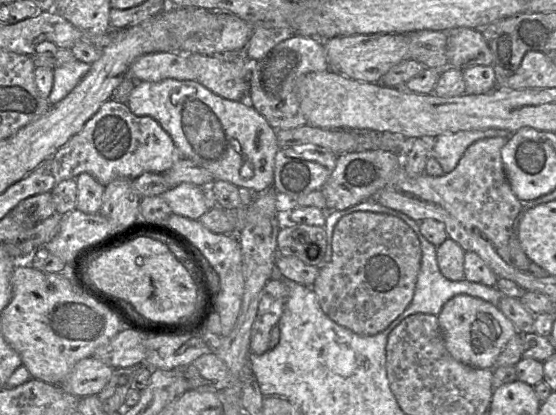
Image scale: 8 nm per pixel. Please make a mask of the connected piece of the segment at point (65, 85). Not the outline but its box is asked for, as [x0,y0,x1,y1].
[47,61,90,105]

